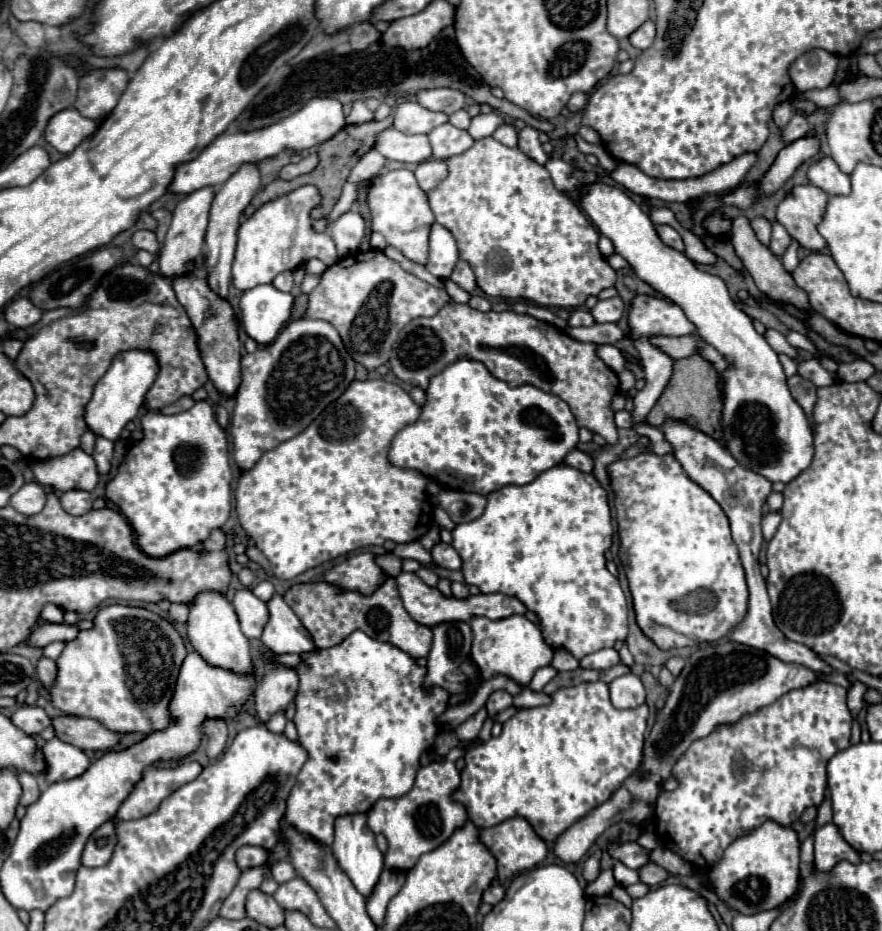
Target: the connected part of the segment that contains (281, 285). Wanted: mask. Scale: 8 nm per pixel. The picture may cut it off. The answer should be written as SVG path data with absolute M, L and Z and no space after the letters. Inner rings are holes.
M283 272L283 274L275 276L273 286L275 286L277 290L281 290L281 292L291 292L293 286L295 286L295 284L293 284L293 274L291 274L291 272Z

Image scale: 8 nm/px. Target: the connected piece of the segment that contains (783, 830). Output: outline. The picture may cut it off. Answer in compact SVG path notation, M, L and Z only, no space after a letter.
M767 820L743 838L737 838L723 854L721 862L709 870L719 898L739 914L757 914L789 900L799 886L799 836L793 828Z

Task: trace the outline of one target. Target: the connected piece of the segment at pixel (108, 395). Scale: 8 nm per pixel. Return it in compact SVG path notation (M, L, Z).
M133 350L133 352L123 352L119 354L113 364L109 366L107 374L97 382L93 396L89 404L85 406L85 422L89 430L95 436L103 436L109 440L117 440L121 430L127 426L129 420L133 420L143 404L143 398L151 384L157 378L157 360L151 352L145 350Z

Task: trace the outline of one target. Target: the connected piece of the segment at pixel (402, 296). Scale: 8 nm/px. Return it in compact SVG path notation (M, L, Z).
M367 250L351 254L323 272L321 282L309 294L307 316L333 324L349 356L367 370L375 370L389 360L391 346L405 324L419 316L433 316L449 302L443 288L419 280L383 252Z

